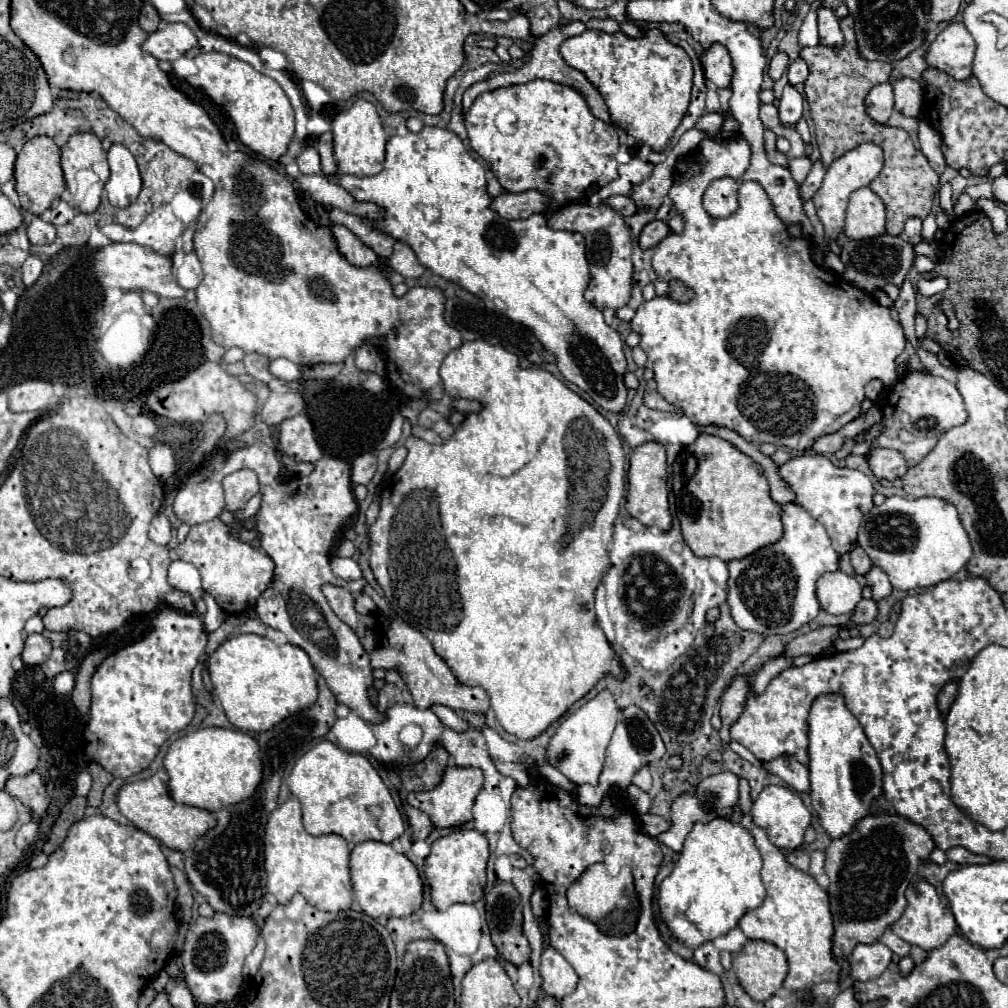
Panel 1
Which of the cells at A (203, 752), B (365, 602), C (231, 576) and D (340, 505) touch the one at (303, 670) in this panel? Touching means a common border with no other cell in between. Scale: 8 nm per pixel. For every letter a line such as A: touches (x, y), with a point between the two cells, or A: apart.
A: touches (243, 730)
B: apart
C: apart
D: touches (307, 655)

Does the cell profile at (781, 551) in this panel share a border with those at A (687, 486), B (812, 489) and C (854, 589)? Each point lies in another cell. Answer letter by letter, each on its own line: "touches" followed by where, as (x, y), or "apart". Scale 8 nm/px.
A: touches (766, 545)
B: touches (819, 523)
C: touches (815, 586)

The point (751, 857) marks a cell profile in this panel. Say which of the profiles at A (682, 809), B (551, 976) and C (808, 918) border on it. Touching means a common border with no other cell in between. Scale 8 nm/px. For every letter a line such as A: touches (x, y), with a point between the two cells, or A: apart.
A: touches (703, 823)
B: apart
C: touches (760, 871)

